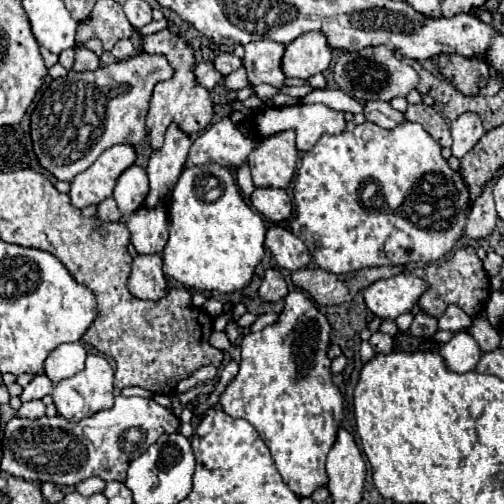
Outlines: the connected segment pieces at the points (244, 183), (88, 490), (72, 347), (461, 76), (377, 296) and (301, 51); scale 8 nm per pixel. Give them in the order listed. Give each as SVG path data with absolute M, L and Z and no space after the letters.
M242 166L242 168L238 170L238 174L236 174L236 184L238 184L238 188L242 190L242 194L244 194L246 198L252 194L254 184L252 184L252 178L250 178L250 168L248 168L248 166Z
M92 476L92 478L84 480L84 482L80 482L80 484L76 486L76 490L78 490L82 496L92 496L92 494L96 494L96 492L102 492L104 486L106 486L106 482L104 482L102 478Z
M80 342L60 344L46 356L44 374L56 384L64 378L78 374L84 368L84 360L86 360L86 350Z
M442 54L438 68L444 76L450 78L452 86L466 96L478 94L490 80L488 58L464 58L458 54Z
M402 272L368 286L364 290L364 300L374 316L382 320L396 320L400 314L412 310L424 294L424 288L428 288L428 284L424 284L422 278Z
M306 32L292 40L282 56L282 72L288 78L310 78L324 72L332 60L326 36L322 32Z

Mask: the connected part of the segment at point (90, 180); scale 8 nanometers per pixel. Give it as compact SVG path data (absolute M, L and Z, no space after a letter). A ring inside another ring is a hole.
M116 144L102 152L98 160L72 180L70 198L76 208L100 204L112 196L120 174L136 162L136 150L128 144Z

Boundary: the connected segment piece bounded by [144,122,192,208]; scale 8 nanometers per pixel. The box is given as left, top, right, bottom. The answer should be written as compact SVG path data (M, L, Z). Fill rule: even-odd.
M172 122L166 130L166 140L162 148L154 150L148 160L146 174L150 180L150 194L144 206L154 208L174 188L178 176L184 170L184 162L190 146L192 146L192 138L186 132L182 132L176 122Z

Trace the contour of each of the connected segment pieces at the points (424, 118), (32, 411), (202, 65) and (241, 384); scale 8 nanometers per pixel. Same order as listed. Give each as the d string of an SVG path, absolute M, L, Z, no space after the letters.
M408 104L404 118L410 122L418 122L424 126L424 130L440 144L440 146L450 146L452 138L450 138L450 128L446 124L446 120L432 108L426 104Z
M33 400L23 403L18 410L20 418L40 418L44 416L44 403L42 400Z
M198 62L194 68L194 74L198 84L202 84L206 90L212 90L214 84L222 80L222 74L216 72L216 68L212 68L212 62Z
M302 290L290 292L284 298L284 302L286 306L280 312L276 324L270 324L260 332L244 336L240 370L220 394L220 406L228 416L248 420L262 434L262 440L270 448L282 480L296 496L304 498L310 496L316 488L328 484L326 454L336 442L336 430L342 424L342 394L332 382L332 372L330 372L332 360L328 358L328 348L330 348L328 318L316 308L316 304Z

